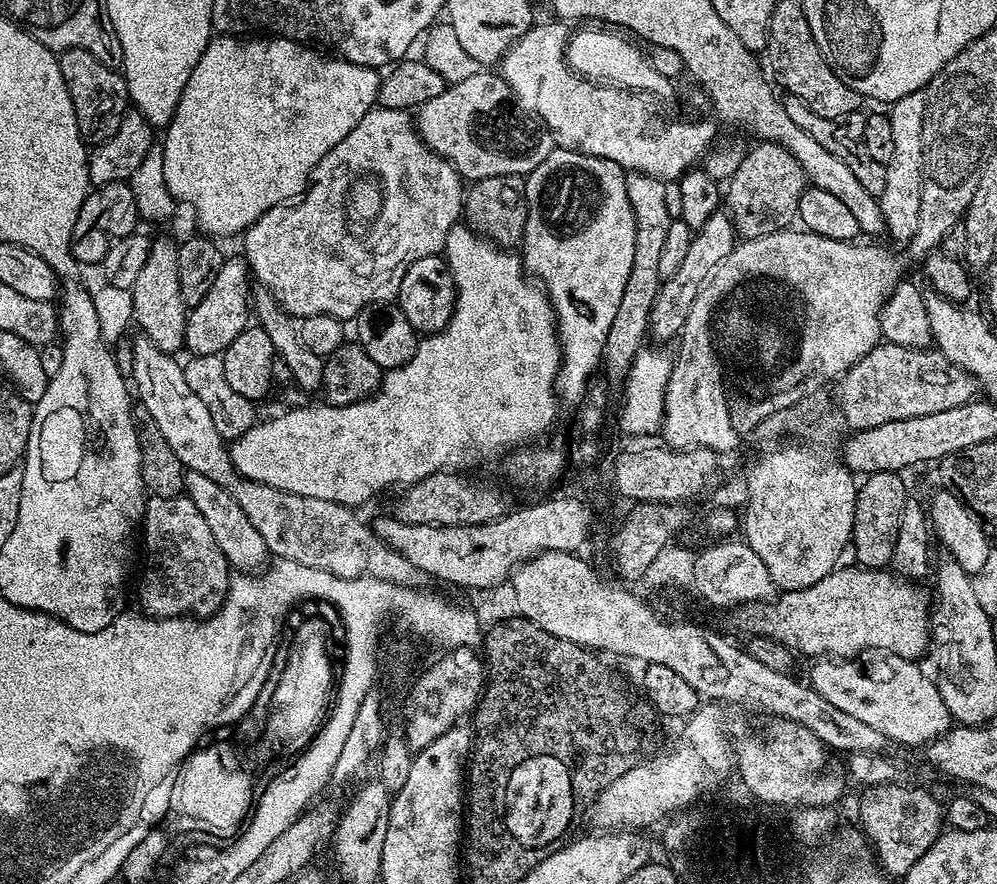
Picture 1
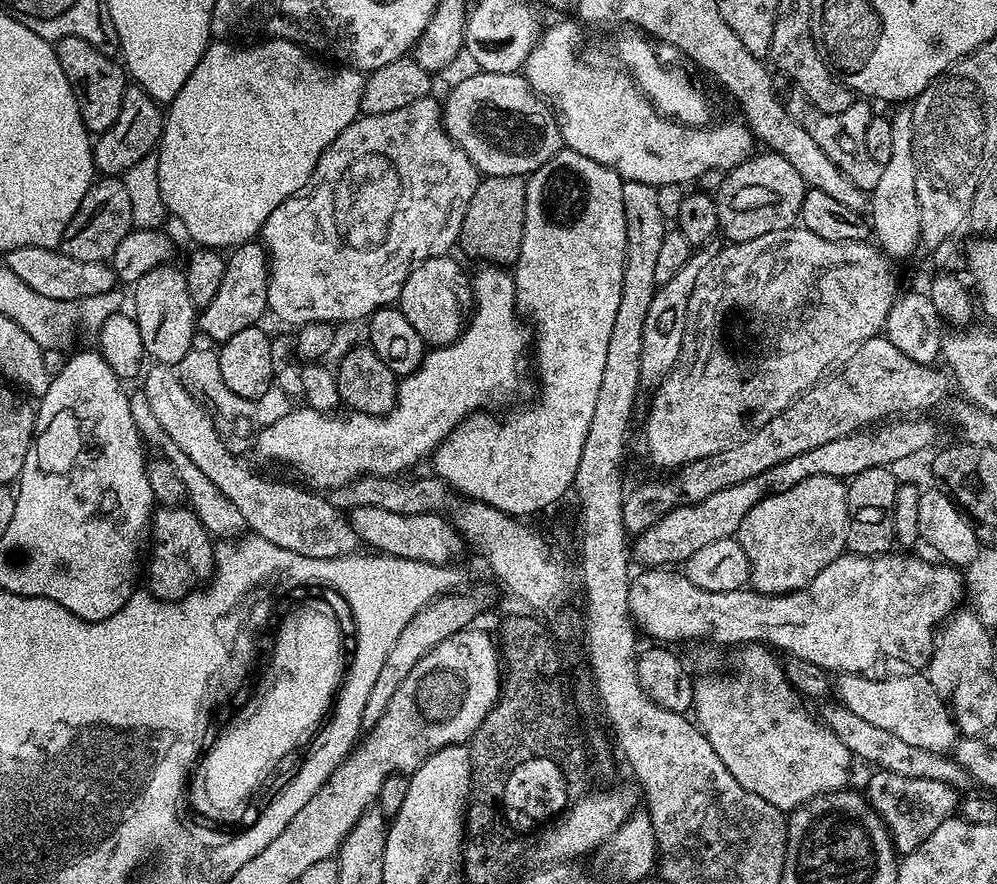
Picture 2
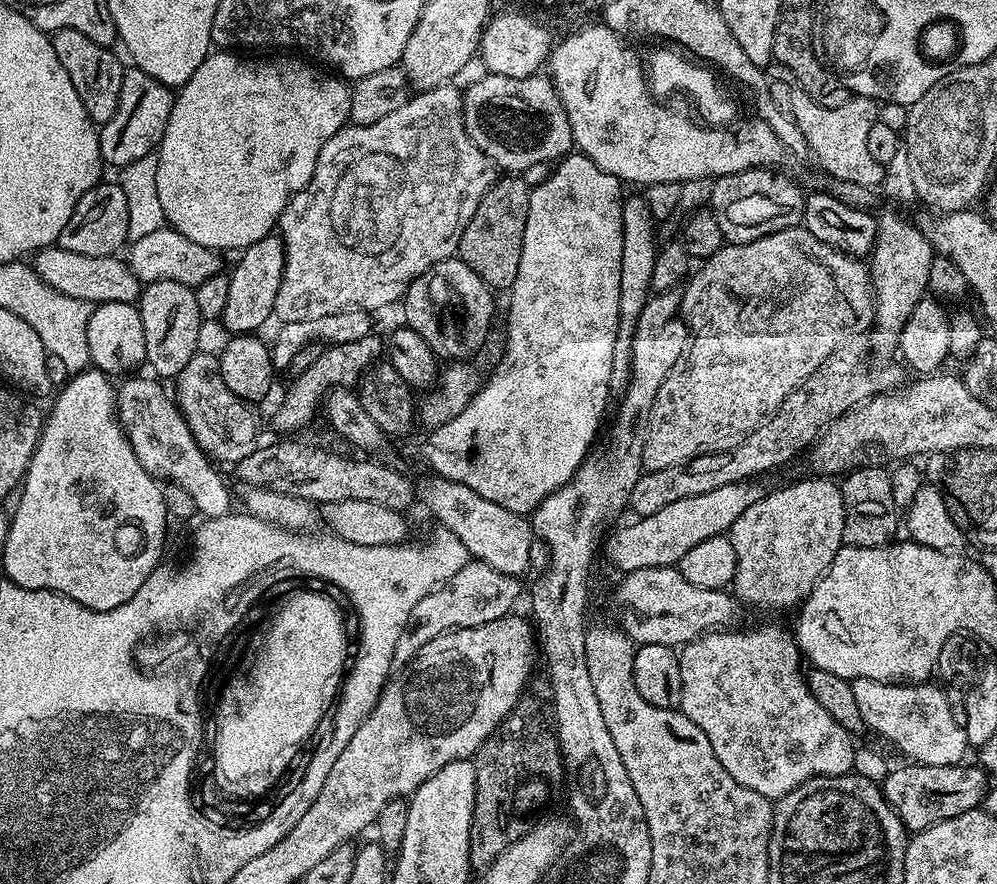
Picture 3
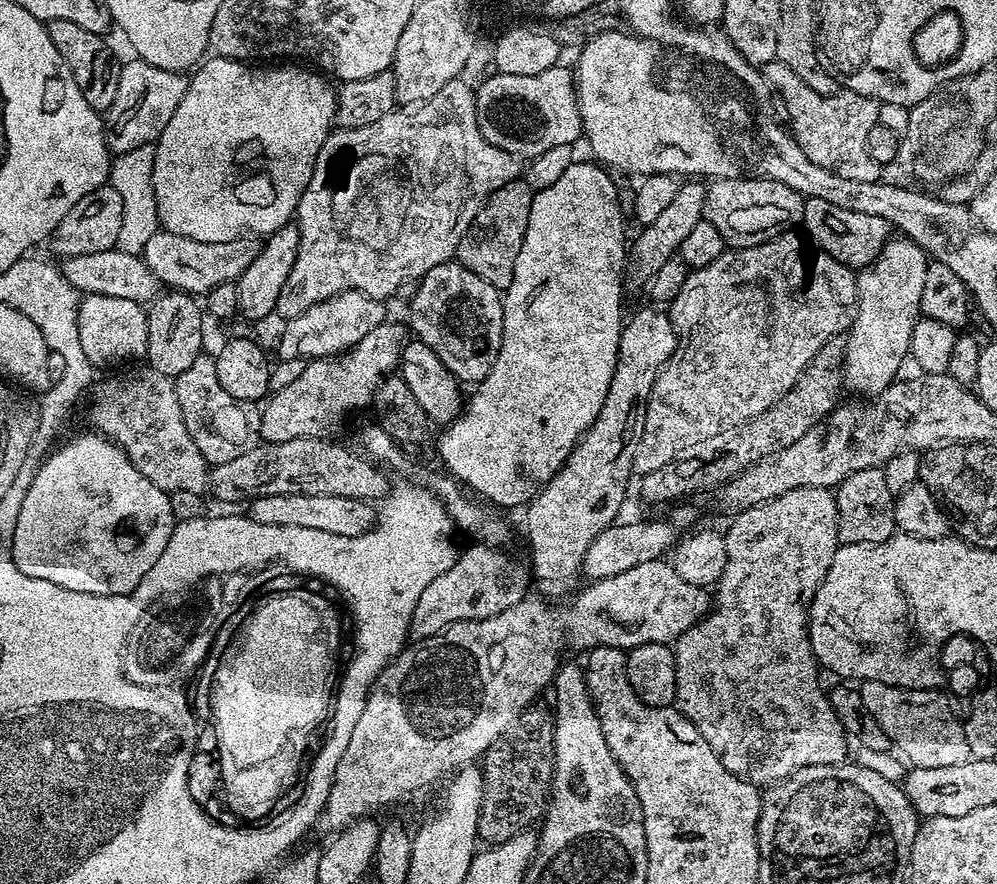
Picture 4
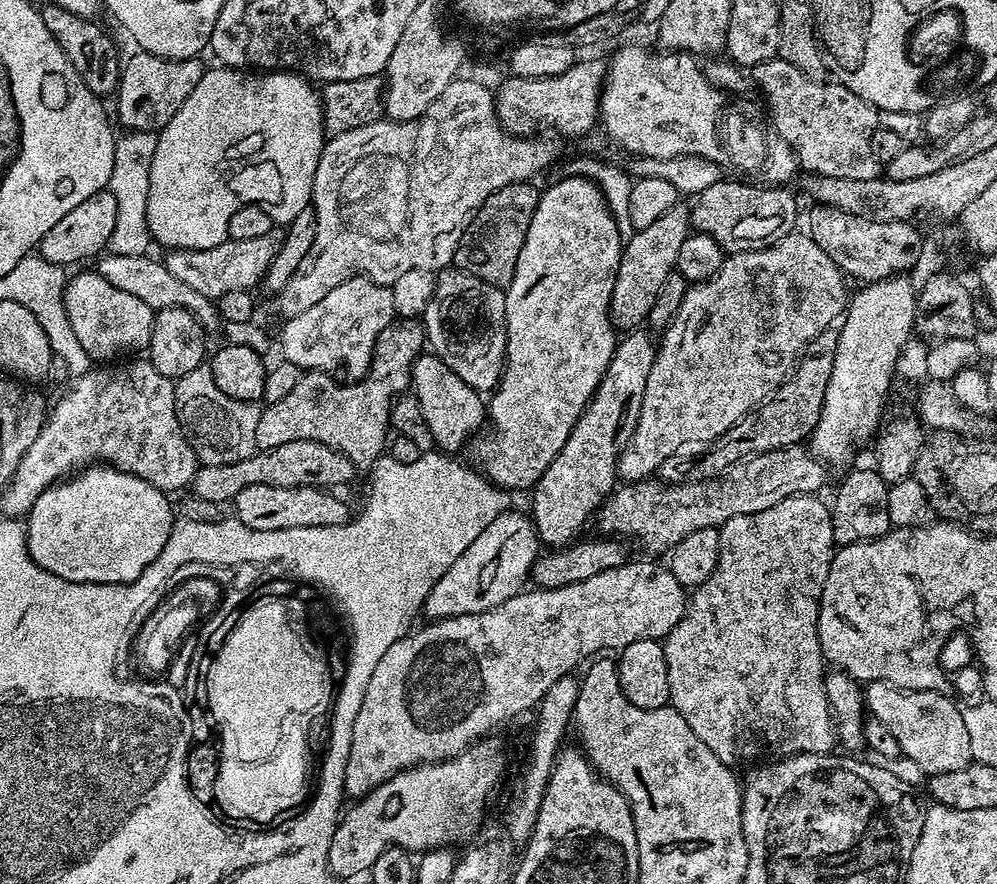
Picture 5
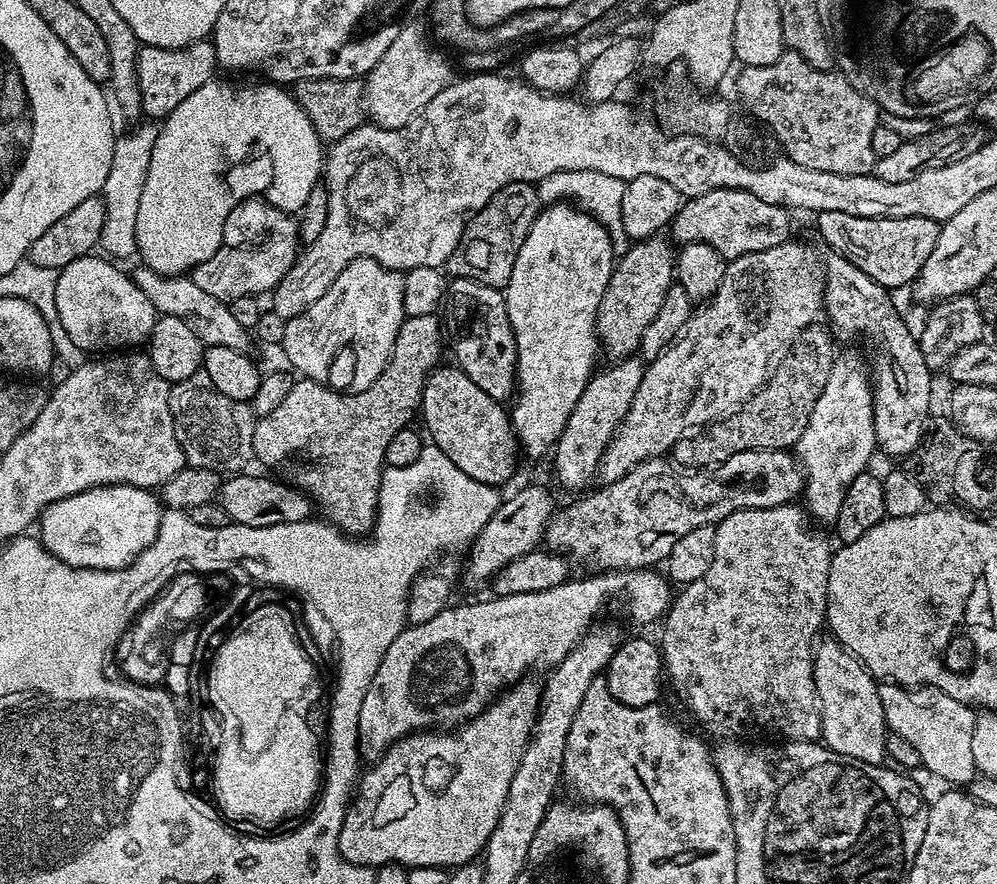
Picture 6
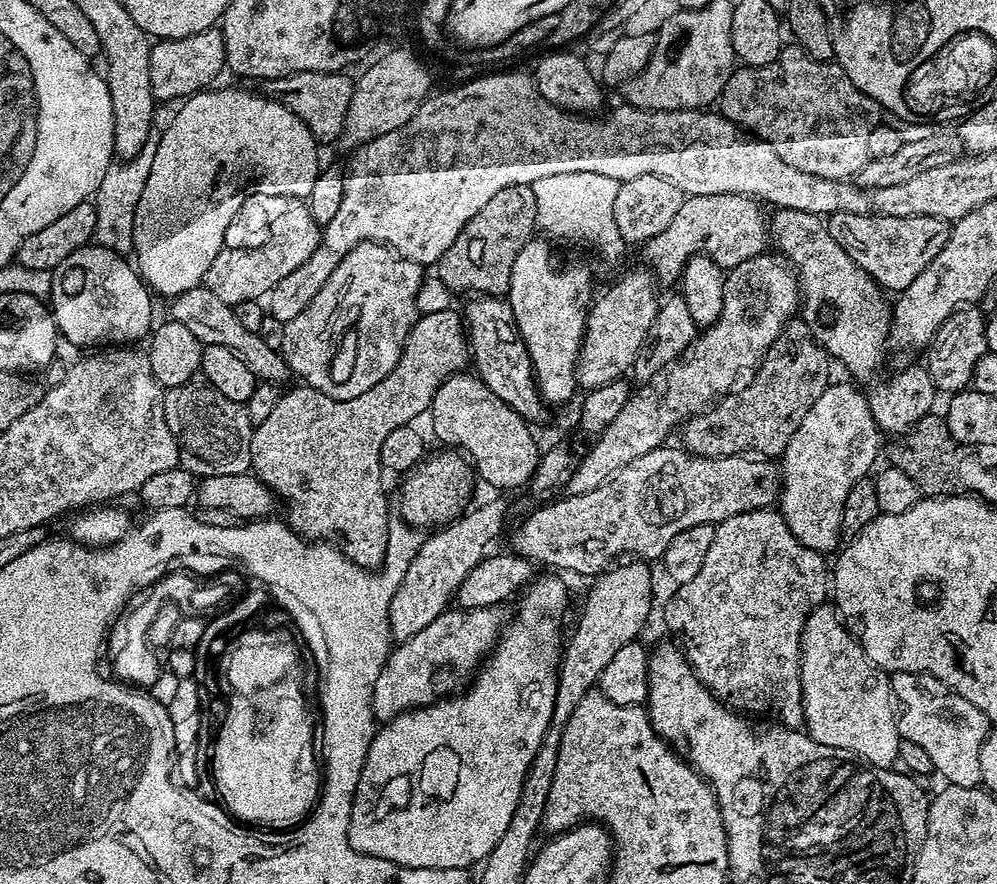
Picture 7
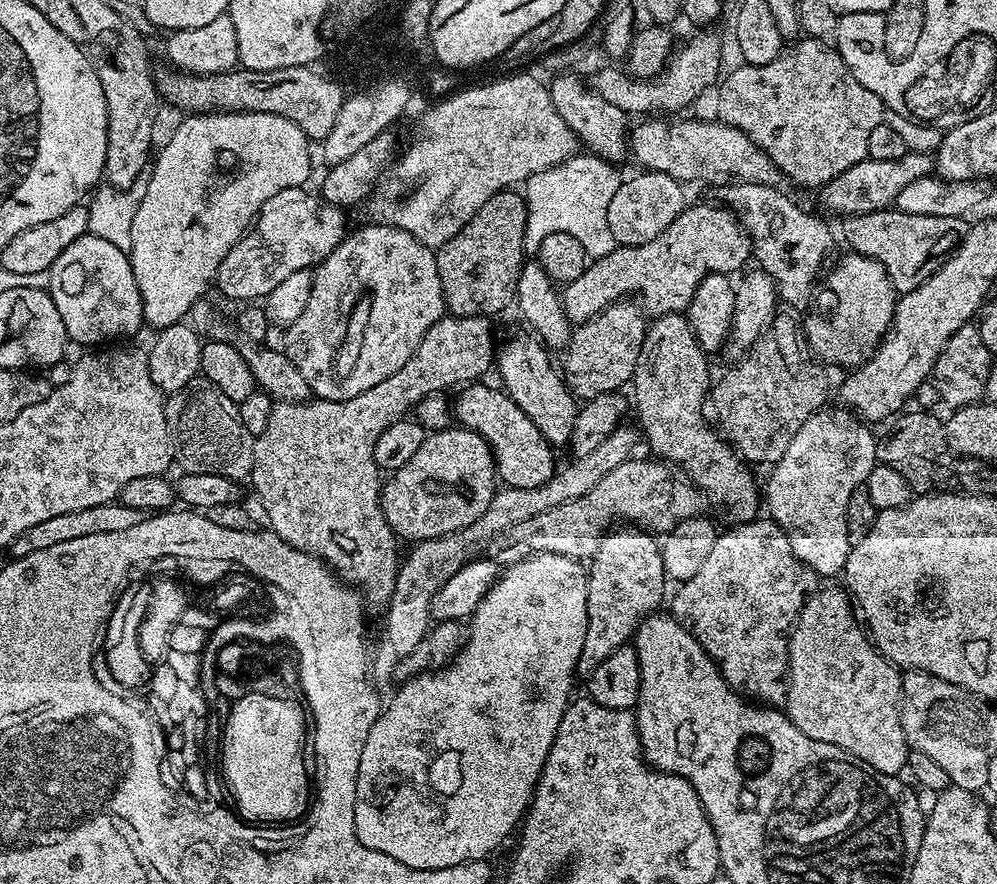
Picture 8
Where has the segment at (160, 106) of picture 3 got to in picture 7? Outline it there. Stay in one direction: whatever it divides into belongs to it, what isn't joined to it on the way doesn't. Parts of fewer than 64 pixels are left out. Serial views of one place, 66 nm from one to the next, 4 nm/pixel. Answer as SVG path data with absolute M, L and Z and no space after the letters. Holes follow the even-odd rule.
M213 26L198 34L177 40L156 40L150 50L150 90L157 102L183 101L196 92L203 92L213 83L212 79L225 71L226 46L224 34Z

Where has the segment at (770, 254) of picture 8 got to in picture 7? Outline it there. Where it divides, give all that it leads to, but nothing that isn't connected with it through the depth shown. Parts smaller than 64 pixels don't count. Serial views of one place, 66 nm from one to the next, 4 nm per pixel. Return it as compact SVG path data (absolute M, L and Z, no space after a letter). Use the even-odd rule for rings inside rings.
M779 207L772 213L771 247L776 247L775 251L794 266L807 299L809 296L832 307L832 329L822 336L829 357L840 356L848 368L878 367L884 360L884 347L890 344L890 304L884 301L885 293L880 285L834 242L825 217L806 214L806 210Z

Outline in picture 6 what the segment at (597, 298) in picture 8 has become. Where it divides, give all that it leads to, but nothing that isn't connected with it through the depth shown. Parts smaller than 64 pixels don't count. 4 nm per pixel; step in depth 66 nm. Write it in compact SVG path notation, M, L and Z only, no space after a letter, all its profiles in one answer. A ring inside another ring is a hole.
M719 188L701 196L687 197L672 219L670 236L680 246L690 242L706 242L706 246L714 246L714 250L718 250L725 261L736 260L740 256L754 254L758 250L770 250L785 243L789 239L788 216L789 209L762 202L762 198L754 198L754 194L746 190Z

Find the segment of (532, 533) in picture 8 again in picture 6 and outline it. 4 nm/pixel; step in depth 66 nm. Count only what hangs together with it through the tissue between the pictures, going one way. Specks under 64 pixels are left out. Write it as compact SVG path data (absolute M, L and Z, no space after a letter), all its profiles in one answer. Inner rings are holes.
M782 448L739 452L726 458L724 464L687 471L675 472L668 458L647 460L630 470L626 478L618 478L618 482L597 487L597 492L589 491L584 494L589 496L566 505L561 512L560 509L553 511L552 519L544 525L543 543L548 551L567 554L573 561L576 559L578 563L585 564L588 570L596 574L609 570L652 568L663 565L670 550L674 550L674 542L690 534L690 530L698 530L698 526L707 524L715 526L738 510L791 504L804 491L804 473L795 455Z

